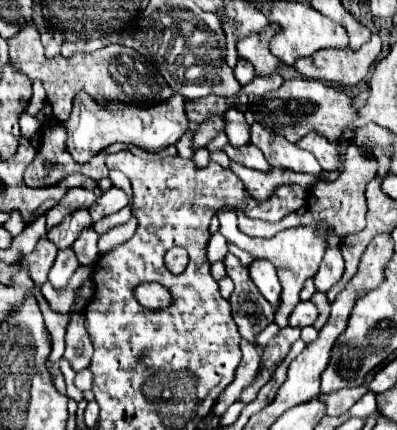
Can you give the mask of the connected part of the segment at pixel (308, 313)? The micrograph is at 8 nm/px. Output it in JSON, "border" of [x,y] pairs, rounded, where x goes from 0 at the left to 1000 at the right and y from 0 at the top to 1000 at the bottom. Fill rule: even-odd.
{"border":[[[753,702],[728,735],[728,758],[748,758],[748,763],[783,758],[793,740],[798,740],[798,716],[783,702]]]}

